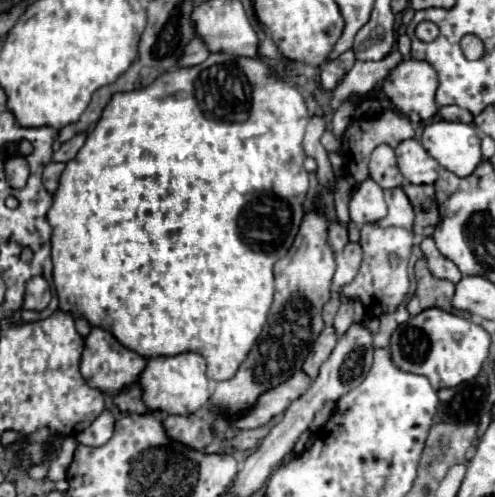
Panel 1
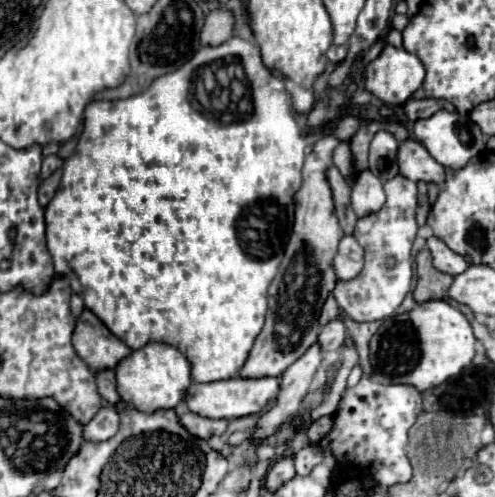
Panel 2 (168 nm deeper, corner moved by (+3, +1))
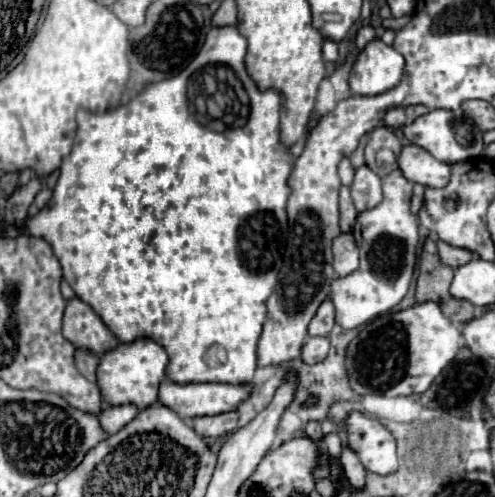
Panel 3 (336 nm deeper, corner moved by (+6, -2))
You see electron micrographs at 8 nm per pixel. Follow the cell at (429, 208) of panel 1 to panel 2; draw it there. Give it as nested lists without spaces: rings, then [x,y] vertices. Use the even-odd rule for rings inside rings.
[[[419,181],[417,185],[419,185],[419,195],[417,195],[417,199],[419,199],[419,205],[417,205],[417,225],[421,227],[427,221],[427,215],[431,211],[431,203],[427,199],[427,183]]]

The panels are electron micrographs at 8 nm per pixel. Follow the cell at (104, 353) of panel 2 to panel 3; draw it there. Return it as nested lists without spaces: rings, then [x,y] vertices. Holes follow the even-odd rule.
[[[78,296],[66,302],[62,332],[76,348],[86,348],[96,354],[102,354],[106,348],[114,348],[114,344],[118,344],[118,338],[106,328],[102,318]]]

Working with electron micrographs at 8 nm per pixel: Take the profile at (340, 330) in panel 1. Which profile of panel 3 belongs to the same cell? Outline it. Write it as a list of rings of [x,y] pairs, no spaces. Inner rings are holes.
[[[312,336],[306,340],[306,344],[302,346],[302,352],[300,352],[300,358],[302,362],[306,364],[316,364],[316,362],[322,362],[328,354],[328,348],[330,348],[330,342],[328,338],[324,336]]]

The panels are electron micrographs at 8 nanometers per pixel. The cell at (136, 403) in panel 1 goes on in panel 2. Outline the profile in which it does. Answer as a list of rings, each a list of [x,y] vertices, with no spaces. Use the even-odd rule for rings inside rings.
[[[113,369],[99,371],[99,373],[95,373],[95,379],[97,379],[97,387],[99,387],[101,397],[103,397],[103,399],[105,399],[109,405],[117,407],[117,405],[121,403],[121,397],[119,397],[119,393],[117,393],[115,371],[113,371]]]

